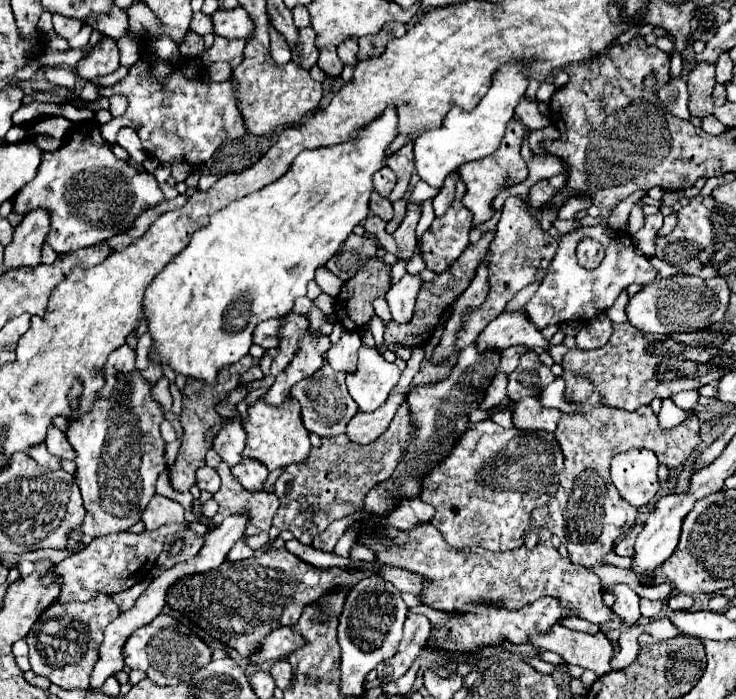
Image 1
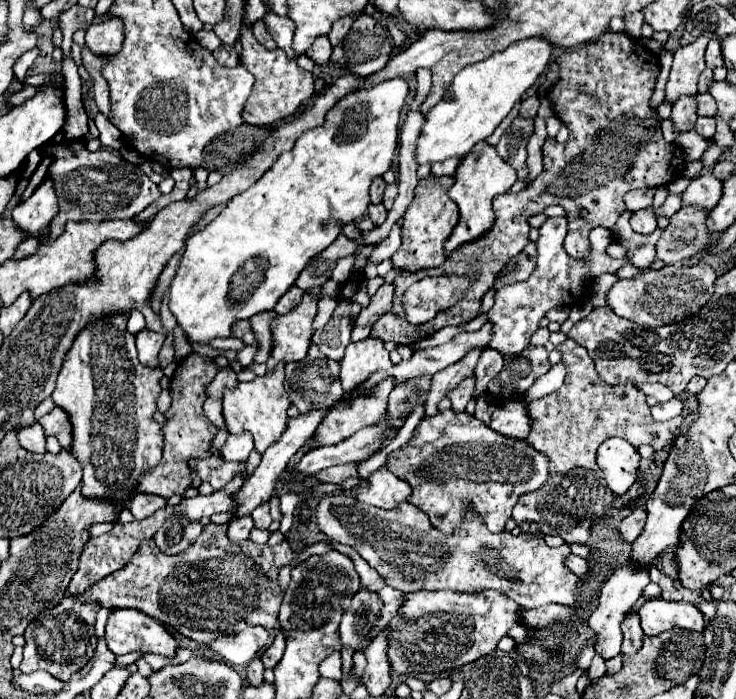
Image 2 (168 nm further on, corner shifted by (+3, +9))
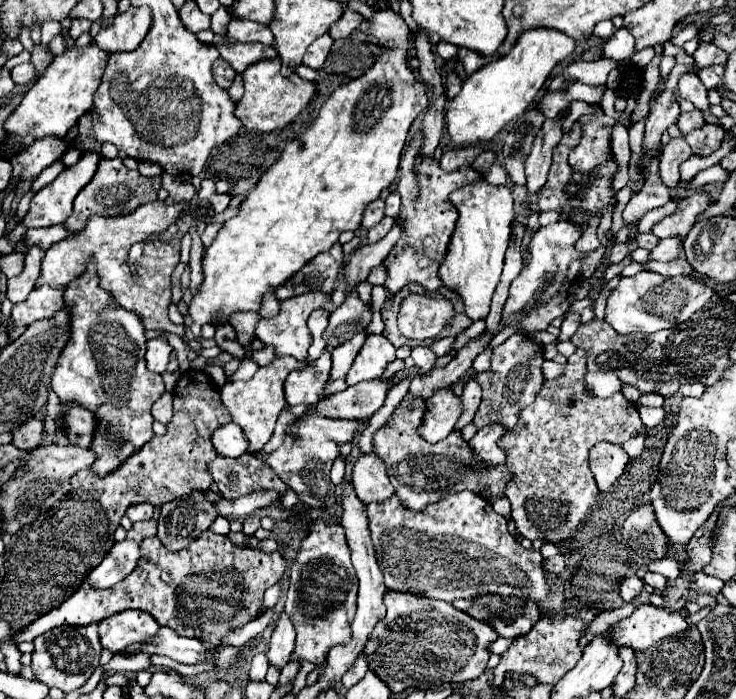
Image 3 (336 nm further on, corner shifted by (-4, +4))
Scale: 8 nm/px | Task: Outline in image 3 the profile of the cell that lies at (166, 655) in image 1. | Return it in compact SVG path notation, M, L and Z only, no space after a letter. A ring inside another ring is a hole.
M121 611L99 623L99 641L103 649L119 653L133 643L143 643L157 633L157 621L145 611Z

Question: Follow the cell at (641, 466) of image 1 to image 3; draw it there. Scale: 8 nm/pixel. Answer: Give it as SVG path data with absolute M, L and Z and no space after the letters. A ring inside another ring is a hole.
M597 443L589 451L589 469L599 491L607 491L623 473L629 455L613 443Z

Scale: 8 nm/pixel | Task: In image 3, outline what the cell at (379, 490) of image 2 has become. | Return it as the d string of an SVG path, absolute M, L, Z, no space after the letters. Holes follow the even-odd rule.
M365 453L353 463L353 487L365 505L389 499L389 495L395 493L387 477L385 463L373 453Z

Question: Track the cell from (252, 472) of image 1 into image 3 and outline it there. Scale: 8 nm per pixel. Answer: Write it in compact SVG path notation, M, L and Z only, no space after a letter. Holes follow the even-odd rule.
M225 423L213 431L213 445L219 455L237 457L247 453L249 443L245 443L245 437L235 423Z

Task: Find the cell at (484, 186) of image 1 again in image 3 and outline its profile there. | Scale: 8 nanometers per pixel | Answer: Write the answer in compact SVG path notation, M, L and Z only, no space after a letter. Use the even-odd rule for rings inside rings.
M481 179L481 181L469 183L465 187L453 191L451 201L459 211L459 219L457 219L455 231L451 235L451 241L449 241L449 251L447 251L447 255L445 255L445 259L439 267L439 277L441 277L443 287L447 287L455 295L459 295L459 299L465 305L465 315L471 321L479 321L479 319L485 319L489 315L491 297L493 297L493 291L495 291L495 287L499 283L499 277L501 277L505 249L507 249L509 233L511 233L511 223L515 219L513 197L511 197L509 187L493 187L485 179Z

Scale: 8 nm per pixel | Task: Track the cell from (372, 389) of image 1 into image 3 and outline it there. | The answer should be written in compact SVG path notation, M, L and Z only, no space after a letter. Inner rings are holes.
M369 335L347 373L347 385L379 379L387 363L393 359L395 347L391 345L391 341L387 341L383 335Z

